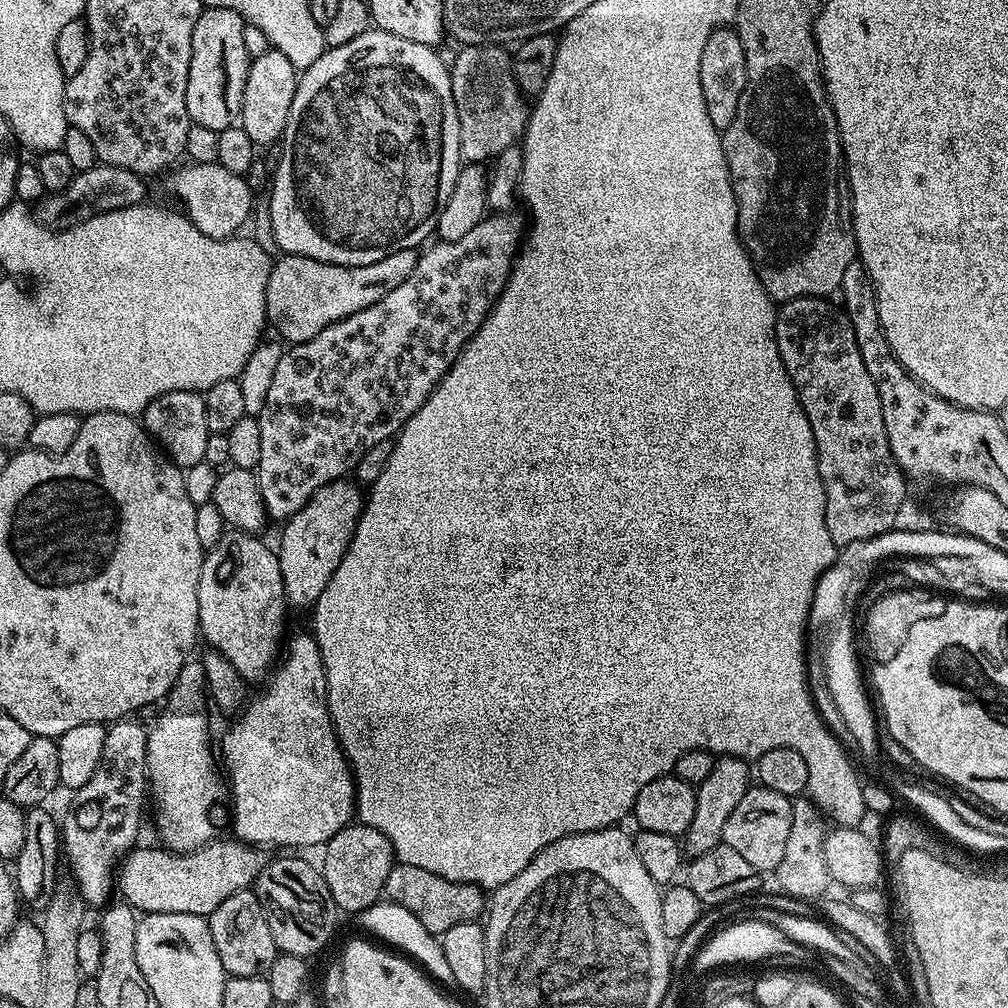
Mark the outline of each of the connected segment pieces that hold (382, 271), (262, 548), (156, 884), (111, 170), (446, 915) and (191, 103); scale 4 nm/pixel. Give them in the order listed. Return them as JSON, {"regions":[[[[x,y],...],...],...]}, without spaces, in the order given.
{"regions":[[[[415,248],[398,250],[394,254],[386,254],[386,258],[378,258],[378,262],[370,262],[370,266],[342,266],[318,262],[305,256],[281,255],[272,266],[270,282],[266,282],[266,320],[276,327],[281,341],[289,345],[301,344],[314,334],[326,330],[334,322],[356,314],[358,310],[366,310],[378,298],[390,294],[394,286],[402,286],[410,274],[414,274],[414,266],[418,259]]],[[[225,531],[223,538],[207,549],[202,562],[202,574],[198,578],[198,618],[200,619],[199,635],[208,643],[213,652],[221,652],[238,670],[246,682],[263,681],[269,675],[285,639],[284,615],[290,612],[290,605],[284,596],[284,583],[280,569],[280,557],[260,541],[259,535],[250,532]]],[[[217,838],[211,844],[203,844],[194,852],[173,852],[163,846],[156,848],[143,848],[137,846],[120,860],[118,865],[118,892],[123,899],[131,904],[133,909],[147,914],[194,914],[195,916],[208,917],[211,912],[218,910],[230,894],[243,888],[251,889],[255,885],[256,877],[260,875],[266,863],[259,847],[246,844],[239,838],[224,840]]],[[[98,162],[90,170],[76,173],[62,192],[49,193],[39,201],[36,206],[36,217],[45,227],[56,230],[68,228],[100,213],[143,203],[147,199],[145,184],[145,179],[134,171]]],[[[399,862],[393,863],[390,874],[386,878],[383,895],[389,901],[401,904],[406,910],[410,910],[410,913],[426,926],[426,930],[432,932],[437,938],[443,936],[446,930],[450,930],[450,926],[458,926],[467,920],[479,921],[486,912],[485,889],[479,888],[476,884],[447,880],[438,874],[432,874],[430,870],[422,870],[422,866],[410,866]]],[[[205,8],[200,13],[198,23],[194,26],[194,38],[190,46],[190,74],[186,78],[186,110],[191,123],[206,126],[215,132],[231,128],[237,123],[250,63],[246,42],[242,39],[244,26],[243,18],[234,10]]]]}

